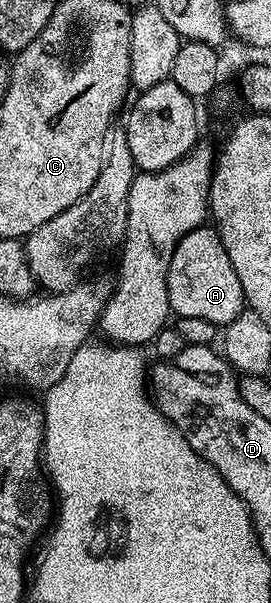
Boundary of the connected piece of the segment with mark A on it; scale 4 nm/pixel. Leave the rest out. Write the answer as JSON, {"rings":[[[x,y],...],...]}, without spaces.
{"rings":[[[200,225],[178,240],[170,259],[168,294],[169,308],[176,318],[194,316],[218,328],[230,325],[246,309],[242,280],[226,256],[219,232],[211,225]]]}

